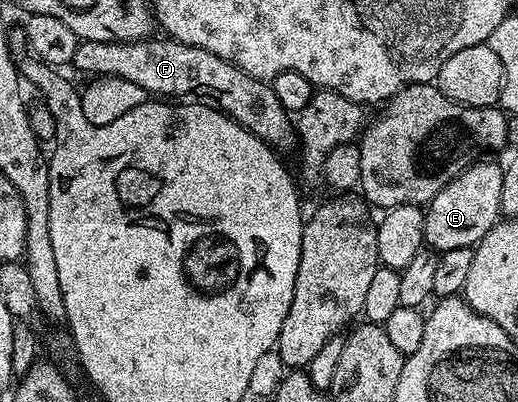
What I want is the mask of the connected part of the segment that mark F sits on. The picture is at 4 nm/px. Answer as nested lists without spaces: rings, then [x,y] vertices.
[[[170,37],[155,38],[138,39],[132,43],[81,41],[77,45],[77,53],[73,53],[70,66],[83,75],[95,75],[91,77],[133,81],[133,85],[139,85],[151,97],[166,97],[171,101],[206,101],[218,107],[224,115],[231,116],[247,131],[252,131],[268,147],[280,149],[296,146],[296,124],[281,101],[277,101],[277,93],[273,93],[270,82],[254,79],[205,49],[179,43]]]

